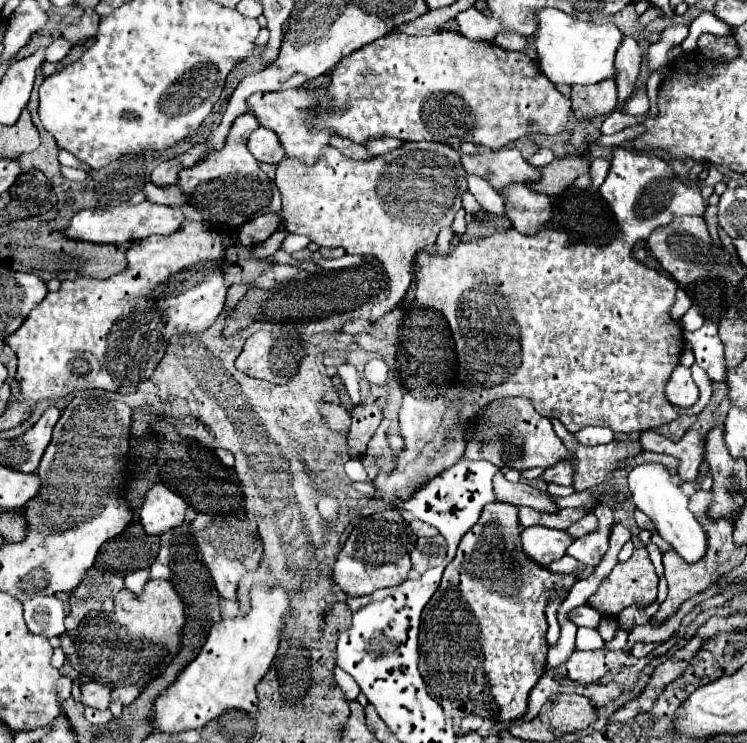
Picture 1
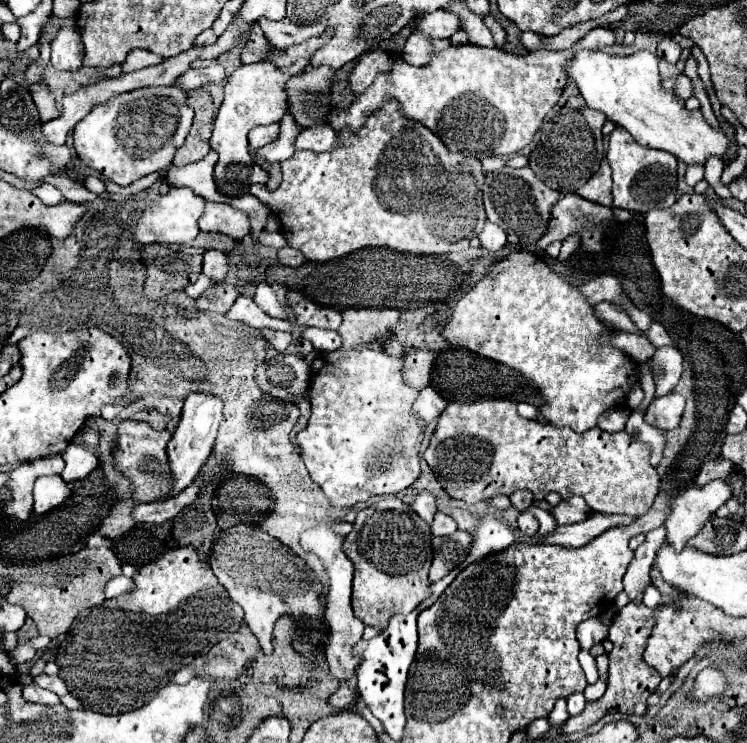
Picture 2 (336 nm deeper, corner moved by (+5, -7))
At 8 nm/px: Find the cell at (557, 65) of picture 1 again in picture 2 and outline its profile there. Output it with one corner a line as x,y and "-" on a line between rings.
602,50
576,52
564,66
568,80
572,80
580,96
594,110
600,110
608,120
624,126
640,144
648,148
660,148
686,164
704,164
708,156
724,158
730,140
724,130
714,130
706,124
700,112
690,114
684,104
666,92
658,78
658,58
648,50
634,52
630,56
612,56

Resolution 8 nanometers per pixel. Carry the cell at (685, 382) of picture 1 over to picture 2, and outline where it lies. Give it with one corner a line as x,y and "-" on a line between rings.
666,394
660,398
654,398
644,414
644,420
660,430
672,430
680,424
682,412
684,412
686,400
682,394

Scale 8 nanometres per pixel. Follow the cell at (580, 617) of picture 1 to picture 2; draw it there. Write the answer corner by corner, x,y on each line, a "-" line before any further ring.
600,618
584,620
584,622
578,626
578,642
580,642
580,646
586,648
586,650
590,650
594,644
602,642
606,636
608,636
608,626
602,624

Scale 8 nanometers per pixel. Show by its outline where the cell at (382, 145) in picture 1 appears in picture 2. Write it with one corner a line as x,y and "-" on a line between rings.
328,124
314,126
312,130
302,130
300,136
296,138
296,148
298,150
314,150
314,152
328,150
330,152
338,146
340,146
338,134

